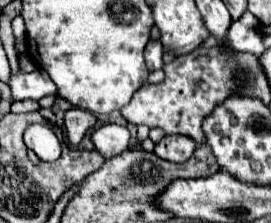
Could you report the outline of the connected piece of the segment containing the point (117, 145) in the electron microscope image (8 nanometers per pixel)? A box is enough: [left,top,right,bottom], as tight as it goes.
[92,124,130,158]

